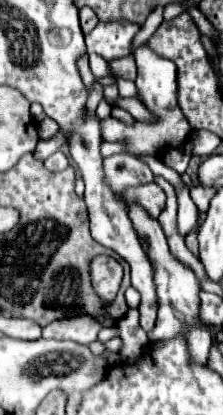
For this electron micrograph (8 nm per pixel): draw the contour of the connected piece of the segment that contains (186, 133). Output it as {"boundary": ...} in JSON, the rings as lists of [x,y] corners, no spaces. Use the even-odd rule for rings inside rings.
{"boundary":[[[142,43],[136,47],[134,51],[134,59],[138,65],[138,79],[136,79],[136,87],[140,93],[142,103],[158,115],[158,123],[148,125],[148,123],[134,123],[134,125],[124,125],[122,121],[108,117],[102,121],[102,137],[106,141],[126,141],[128,149],[132,153],[150,153],[150,155],[164,155],[168,149],[180,147],[184,145],[184,141],[190,137],[192,127],[186,121],[184,113],[180,111],[178,103],[176,103],[176,65],[164,57],[160,57],[158,53],[154,53],[148,43]]]}

